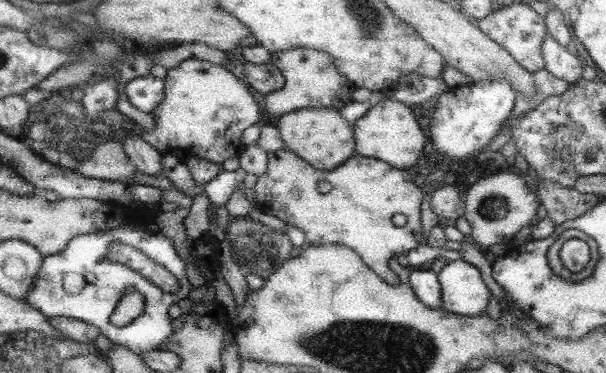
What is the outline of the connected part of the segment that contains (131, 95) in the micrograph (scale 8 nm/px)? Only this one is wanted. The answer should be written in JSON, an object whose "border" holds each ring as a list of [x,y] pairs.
{"border":[[[150,74],[138,77],[126,84],[126,97],[134,107],[145,113],[154,114],[164,101],[166,94],[165,79]]]}

